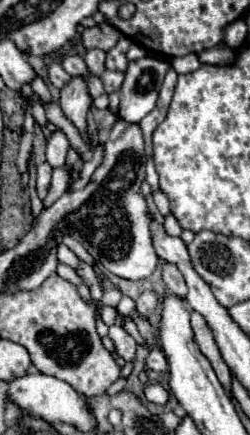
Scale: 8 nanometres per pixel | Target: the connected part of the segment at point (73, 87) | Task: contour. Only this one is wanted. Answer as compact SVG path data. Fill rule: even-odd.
M74 75L62 89L60 89L60 107L64 115L80 129L84 139L88 141L86 135L86 113L92 105L92 97L88 95L88 85L86 79L80 75Z

